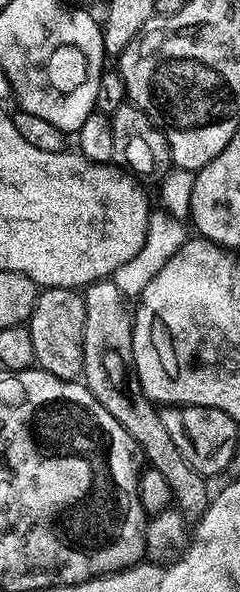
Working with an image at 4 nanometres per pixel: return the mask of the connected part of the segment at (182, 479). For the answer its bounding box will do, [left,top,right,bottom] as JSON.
[82,278,212,521]

